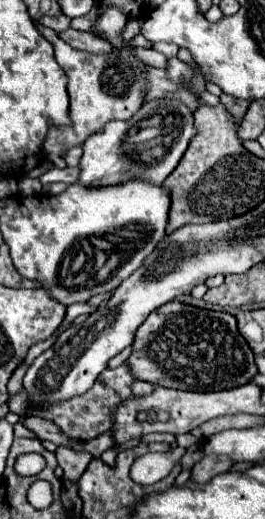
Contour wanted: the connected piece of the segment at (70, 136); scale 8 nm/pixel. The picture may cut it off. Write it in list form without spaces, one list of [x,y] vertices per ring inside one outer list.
[[[36,23],[36,29],[44,39],[54,45],[56,61],[68,75],[68,95],[70,95],[70,121],[72,125],[50,125],[44,139],[44,153],[50,161],[57,162],[62,151],[74,145],[82,145],[90,135],[100,131],[106,123],[114,119],[130,119],[144,103],[146,75],[142,73],[144,63],[132,55],[132,47],[114,49],[110,55],[90,55],[72,49],[68,43],[58,39],[58,33]]]

